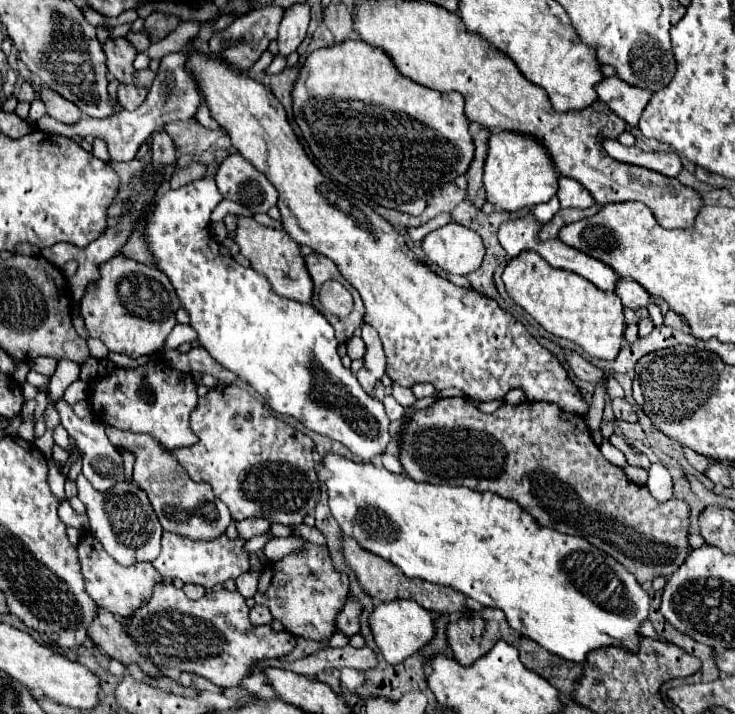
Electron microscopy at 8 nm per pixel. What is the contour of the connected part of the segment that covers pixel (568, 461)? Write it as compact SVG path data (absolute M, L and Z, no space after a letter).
M444 398L434 402L426 410L414 410L408 422L400 462L406 474L416 482L466 486L472 490L488 490L498 496L516 500L528 514L542 526L554 526L558 532L586 538L596 548L614 556L624 568L628 568L640 584L658 576L670 578L678 566L684 564L688 552L688 528L690 508L684 500L656 502L646 486L628 482L622 468L610 464L600 448L594 444L590 430L582 416L566 414L550 402L520 402L504 404L492 414L482 414L476 404L464 398Z

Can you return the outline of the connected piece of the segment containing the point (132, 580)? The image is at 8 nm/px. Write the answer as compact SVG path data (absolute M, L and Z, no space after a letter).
M88 532L82 534L80 544L78 544L78 556L82 564L82 574L86 580L86 592L90 598L100 606L106 608L112 614L118 614L122 618L132 616L132 612L138 610L138 606L146 604L152 596L152 590L158 582L162 582L162 574L148 562L136 562L132 566L122 566L118 564L104 548L98 544L98 540Z

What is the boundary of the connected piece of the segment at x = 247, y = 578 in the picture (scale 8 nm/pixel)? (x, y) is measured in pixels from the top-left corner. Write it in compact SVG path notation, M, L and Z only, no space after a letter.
M246 572L242 576L236 578L236 586L238 586L238 592L244 596L244 598L252 598L254 592L258 590L258 572Z

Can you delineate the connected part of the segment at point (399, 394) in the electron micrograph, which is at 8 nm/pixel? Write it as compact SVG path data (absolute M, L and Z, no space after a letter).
M392 384L392 396L396 398L396 402L398 404L402 404L404 408L408 408L410 404L414 404L414 394L410 392L410 388L402 388L402 386L398 386L398 384Z

